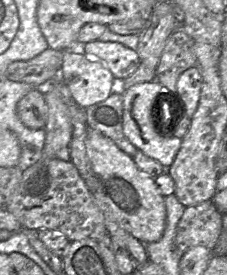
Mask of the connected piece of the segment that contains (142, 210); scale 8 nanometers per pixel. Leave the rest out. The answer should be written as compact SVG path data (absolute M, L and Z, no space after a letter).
M88 126L85 145L91 164L91 174L86 179L86 186L105 217L116 219L125 230L144 244L159 241L166 228L167 214L165 197L155 179L142 172L133 157L123 152L113 140Z

